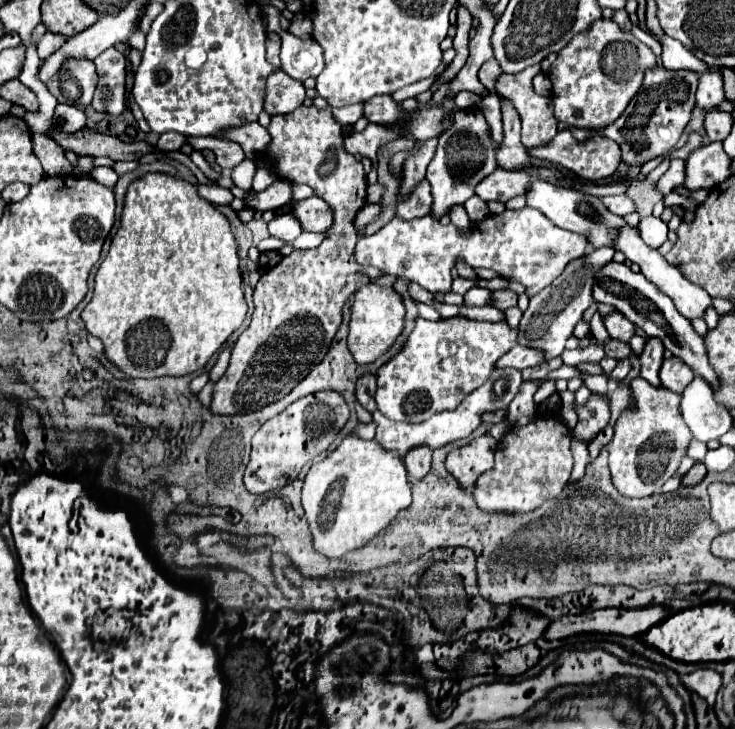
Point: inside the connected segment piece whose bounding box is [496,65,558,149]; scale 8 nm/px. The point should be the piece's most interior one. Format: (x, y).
(539, 125)

